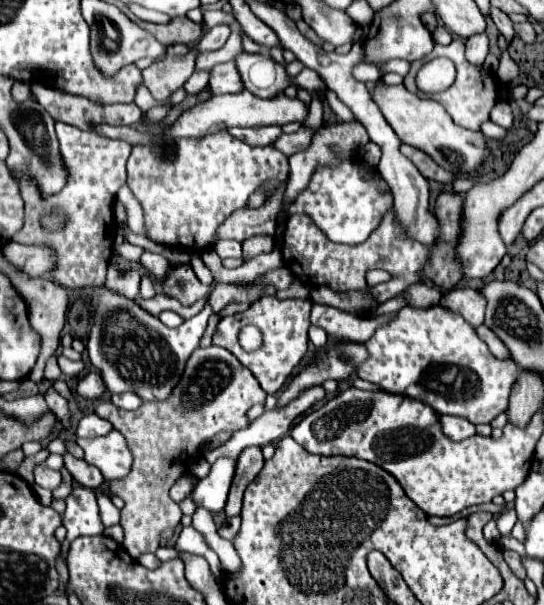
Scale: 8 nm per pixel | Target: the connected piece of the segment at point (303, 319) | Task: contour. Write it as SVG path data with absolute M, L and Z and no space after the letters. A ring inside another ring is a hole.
M263 297L263 299L255 301L249 307L249 311L235 313L231 317L223 317L213 335L213 343L231 351L255 375L255 379L261 383L265 393L277 393L307 353L307 347L309 347L307 329L311 327L309 311L311 311L309 299L281 301L277 297ZM245 325L255 325L263 335L263 345L255 351L245 351L239 343L239 331Z

